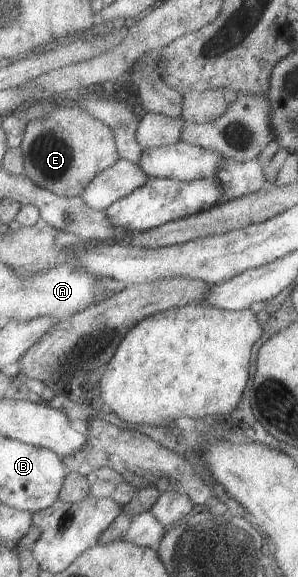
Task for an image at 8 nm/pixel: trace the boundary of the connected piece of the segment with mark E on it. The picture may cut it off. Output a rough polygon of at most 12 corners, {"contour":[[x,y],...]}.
{"contour":[[80,105],[31,121],[27,177],[82,196],[122,159],[113,128]]}

